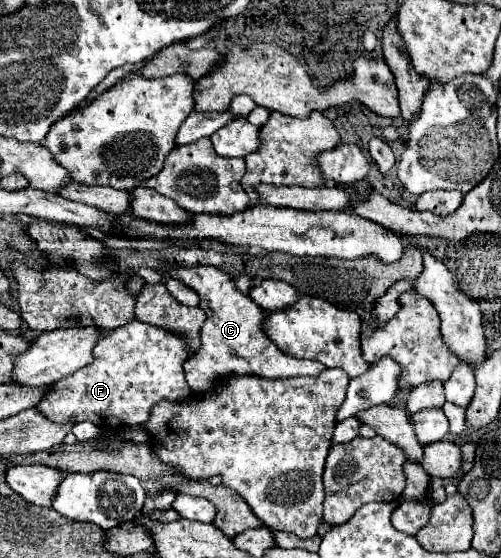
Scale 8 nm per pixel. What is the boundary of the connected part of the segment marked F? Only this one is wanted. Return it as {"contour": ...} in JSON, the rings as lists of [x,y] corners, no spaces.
{"contour":[[[133,320],[105,334],[95,346],[93,364],[55,382],[37,408],[55,422],[65,422],[69,418],[75,422],[89,420],[103,430],[137,426],[149,418],[151,406],[159,400],[179,400],[191,392],[185,382],[183,364],[193,354],[187,342],[175,332]]]}

